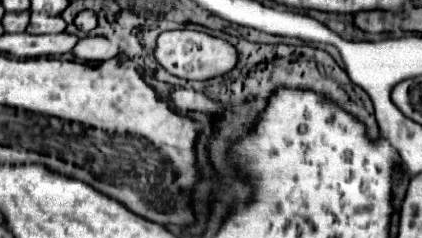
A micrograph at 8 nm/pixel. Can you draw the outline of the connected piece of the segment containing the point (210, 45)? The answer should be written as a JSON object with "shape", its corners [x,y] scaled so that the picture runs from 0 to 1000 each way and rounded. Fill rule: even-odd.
{"shape":[[[408,126],[384,134],[374,160],[370,252],[412,319],[441,336],[498,336],[545,303],[564,269],[564,210],[531,160],[498,151],[488,134],[455,134],[455,126]]]}

